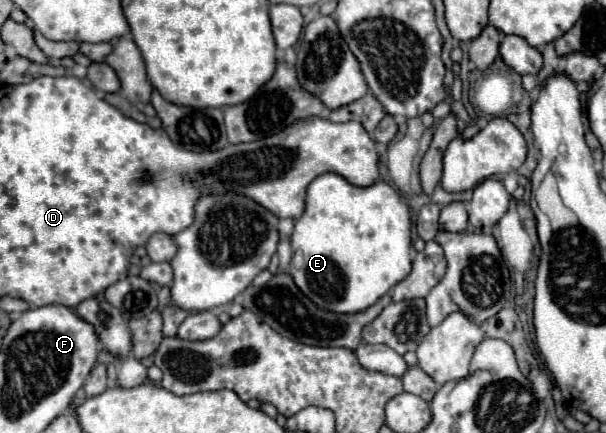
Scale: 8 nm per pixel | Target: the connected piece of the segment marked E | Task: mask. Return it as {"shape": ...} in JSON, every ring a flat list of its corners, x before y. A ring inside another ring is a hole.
{"shape":[[327,172,317,176,307,188,307,206,303,216,295,222,291,236,293,260,289,274,299,290,311,298,317,306,325,306,331,312,355,314,373,306,383,294,387,294,397,282,407,278,411,270,411,218,409,206,387,182,377,180,371,186,353,186,339,174]]}

